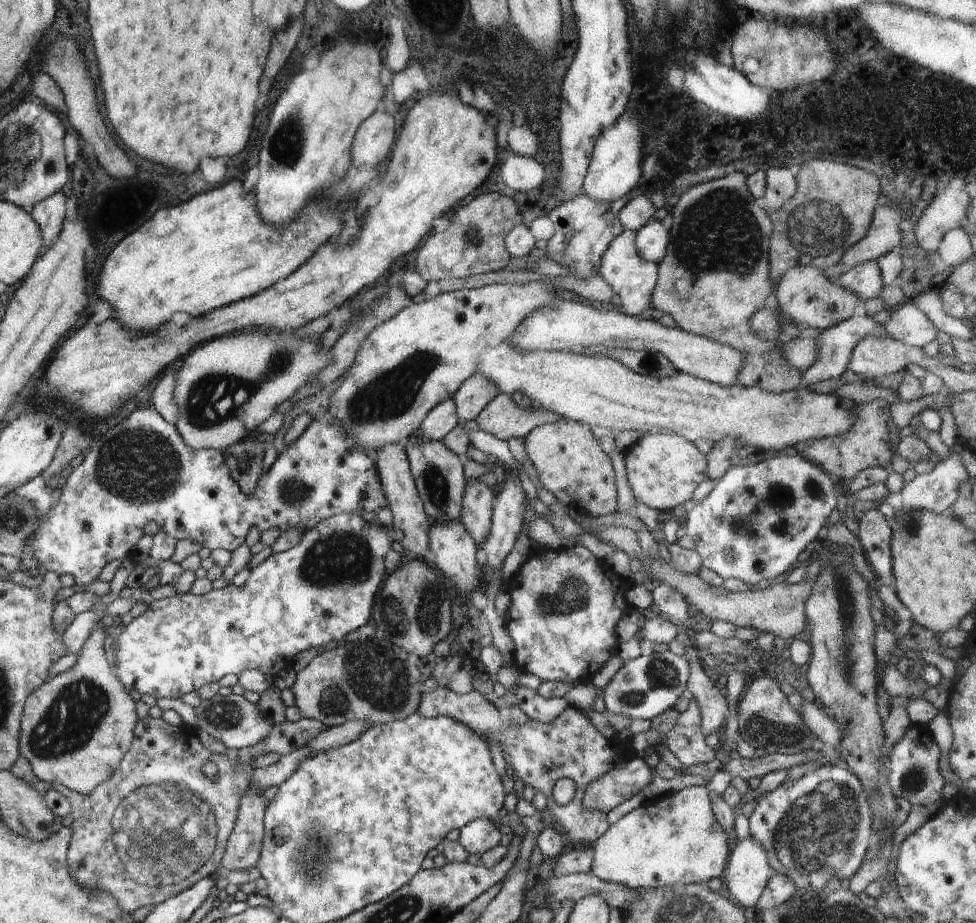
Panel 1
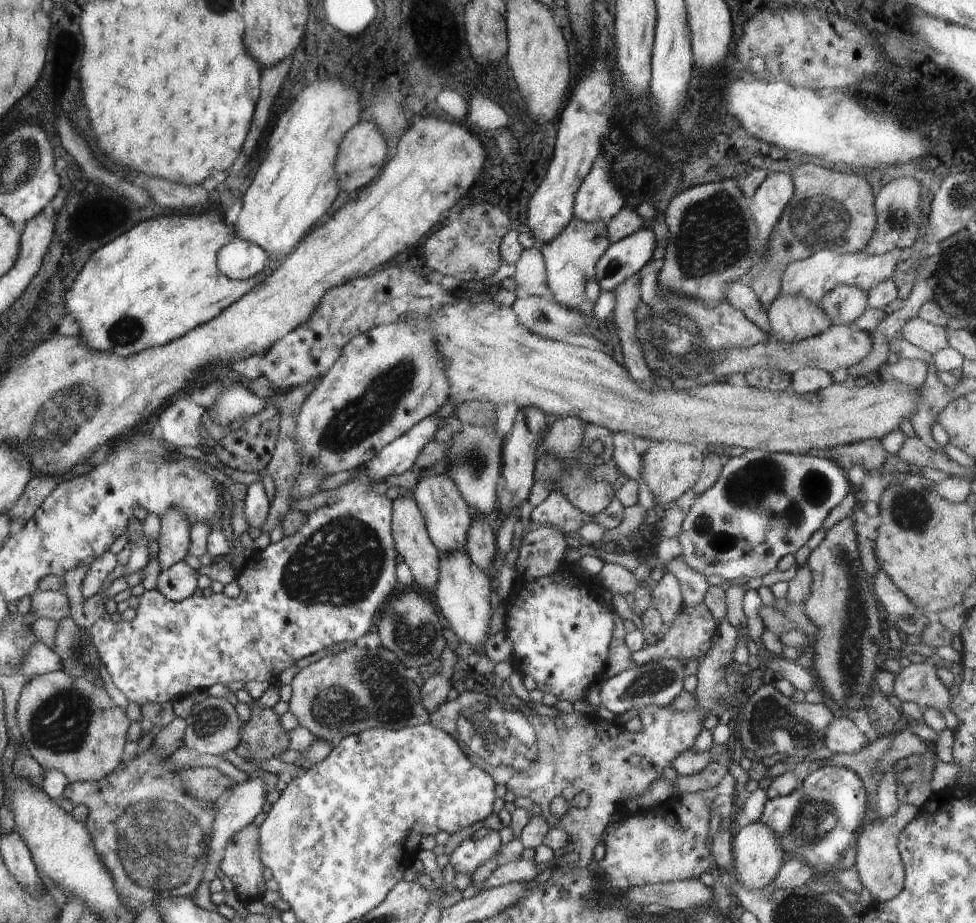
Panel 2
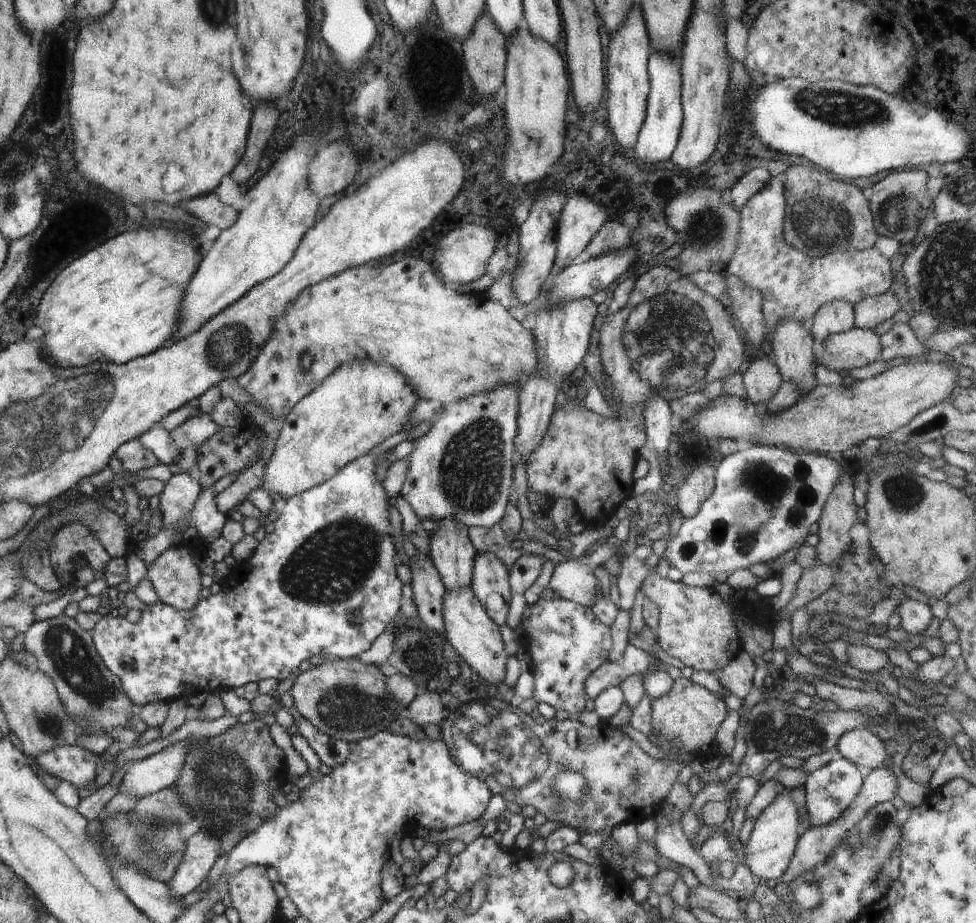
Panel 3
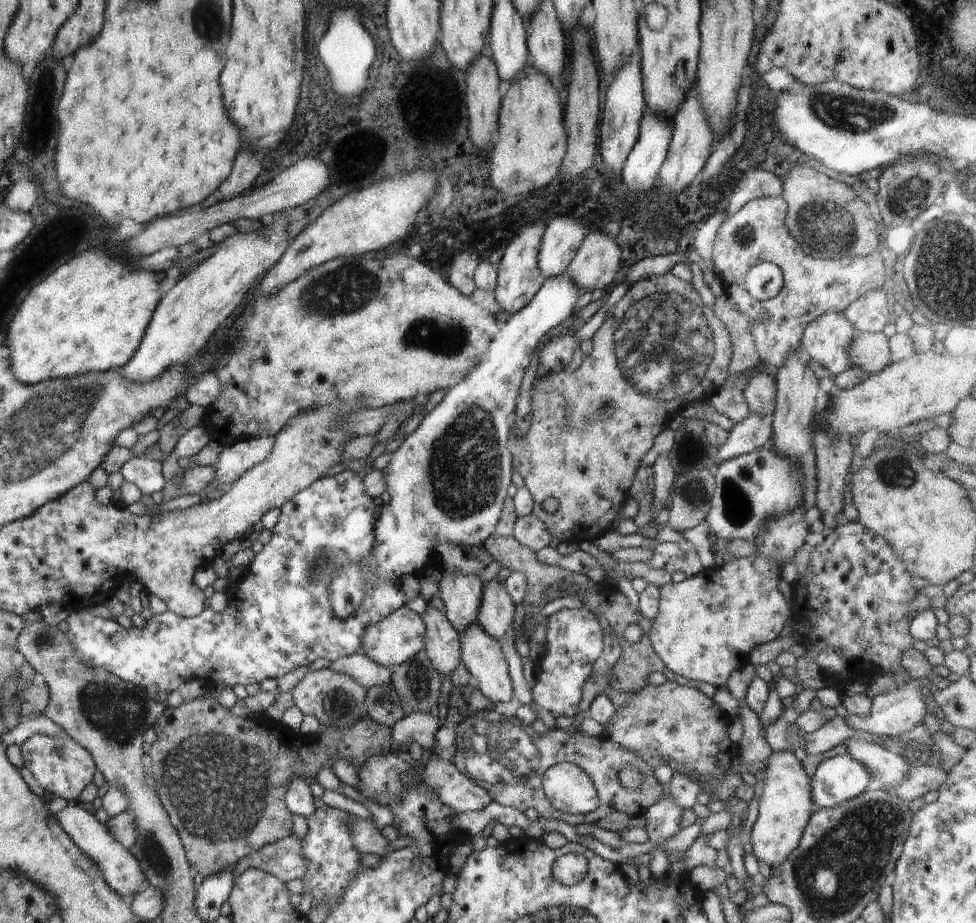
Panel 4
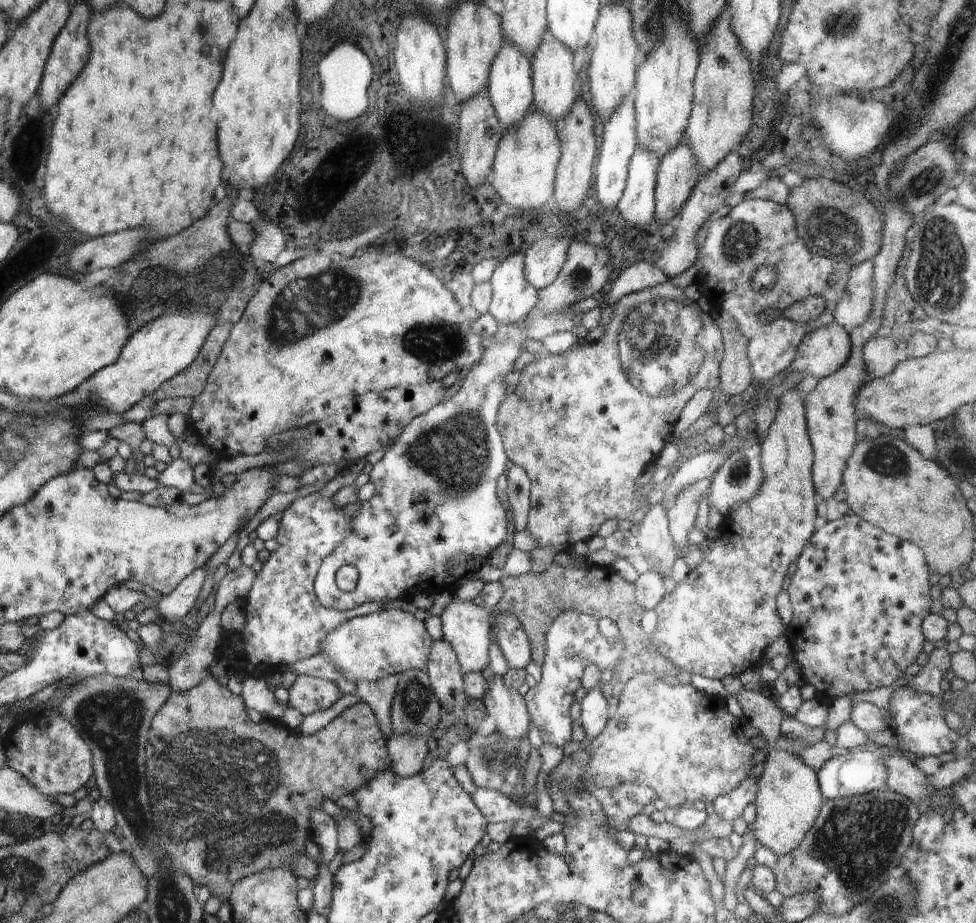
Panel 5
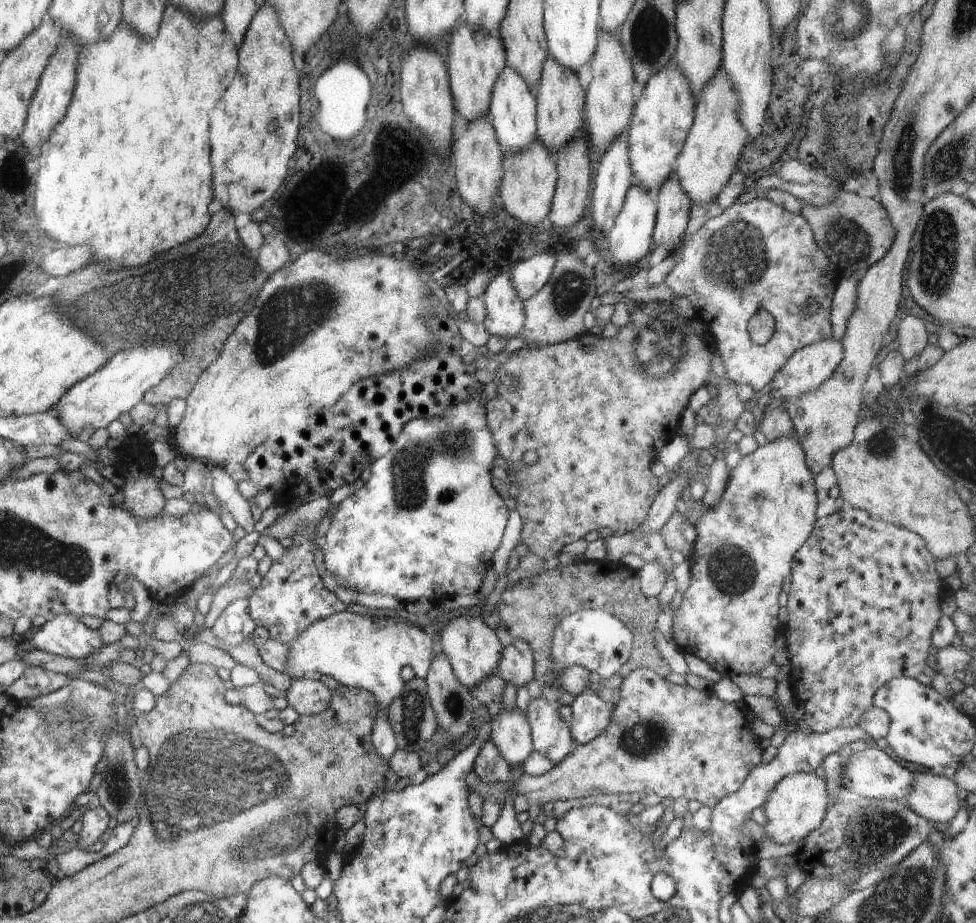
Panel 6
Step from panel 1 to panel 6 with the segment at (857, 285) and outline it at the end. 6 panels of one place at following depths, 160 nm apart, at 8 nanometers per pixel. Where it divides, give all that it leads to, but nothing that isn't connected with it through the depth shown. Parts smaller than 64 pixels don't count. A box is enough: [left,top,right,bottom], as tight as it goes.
[772,336,843,398]

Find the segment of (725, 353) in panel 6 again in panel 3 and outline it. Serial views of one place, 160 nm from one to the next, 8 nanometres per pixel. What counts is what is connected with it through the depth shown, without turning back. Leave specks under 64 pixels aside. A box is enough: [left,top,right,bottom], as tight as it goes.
[727,177,891,339]

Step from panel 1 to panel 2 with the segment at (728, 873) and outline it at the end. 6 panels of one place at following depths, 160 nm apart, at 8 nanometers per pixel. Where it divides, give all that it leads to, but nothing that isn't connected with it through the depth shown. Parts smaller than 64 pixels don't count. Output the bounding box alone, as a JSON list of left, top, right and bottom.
[732,822,784,891]

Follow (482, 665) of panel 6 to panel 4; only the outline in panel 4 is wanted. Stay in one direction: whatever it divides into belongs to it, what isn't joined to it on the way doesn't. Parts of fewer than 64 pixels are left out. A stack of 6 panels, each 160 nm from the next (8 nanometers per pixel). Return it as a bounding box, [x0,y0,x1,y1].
[438,569,483,632]

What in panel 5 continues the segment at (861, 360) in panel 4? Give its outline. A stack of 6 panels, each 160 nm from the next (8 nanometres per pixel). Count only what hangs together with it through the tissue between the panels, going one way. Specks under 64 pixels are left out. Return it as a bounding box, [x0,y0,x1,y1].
[862,335,900,377]

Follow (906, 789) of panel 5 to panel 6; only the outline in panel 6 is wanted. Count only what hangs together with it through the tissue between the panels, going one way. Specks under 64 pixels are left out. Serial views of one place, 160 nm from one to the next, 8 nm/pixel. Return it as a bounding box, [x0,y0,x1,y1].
[904,772,960,827]

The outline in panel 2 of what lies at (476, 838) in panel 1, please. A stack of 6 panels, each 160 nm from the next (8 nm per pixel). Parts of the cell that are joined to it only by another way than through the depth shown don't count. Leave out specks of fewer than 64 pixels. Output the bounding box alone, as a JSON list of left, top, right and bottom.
[449,831,502,876]

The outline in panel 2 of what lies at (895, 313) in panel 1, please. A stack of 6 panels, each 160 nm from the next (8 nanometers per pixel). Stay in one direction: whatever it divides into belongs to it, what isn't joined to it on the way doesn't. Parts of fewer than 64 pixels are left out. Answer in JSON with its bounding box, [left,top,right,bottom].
[897,315,949,355]

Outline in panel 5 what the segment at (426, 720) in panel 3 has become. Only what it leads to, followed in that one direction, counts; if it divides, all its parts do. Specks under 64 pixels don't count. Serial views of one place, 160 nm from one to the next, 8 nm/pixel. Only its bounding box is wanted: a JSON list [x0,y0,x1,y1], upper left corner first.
[387,732,430,777]

